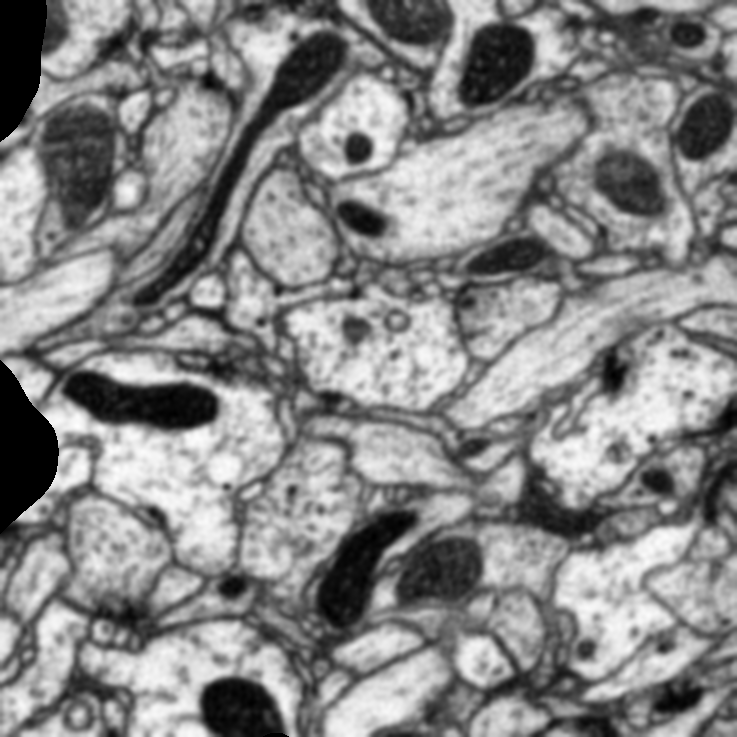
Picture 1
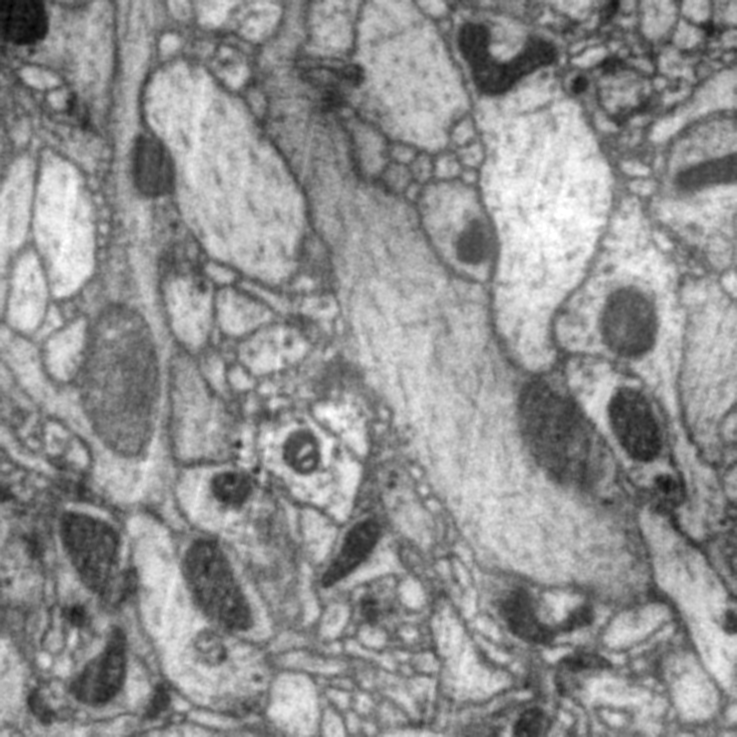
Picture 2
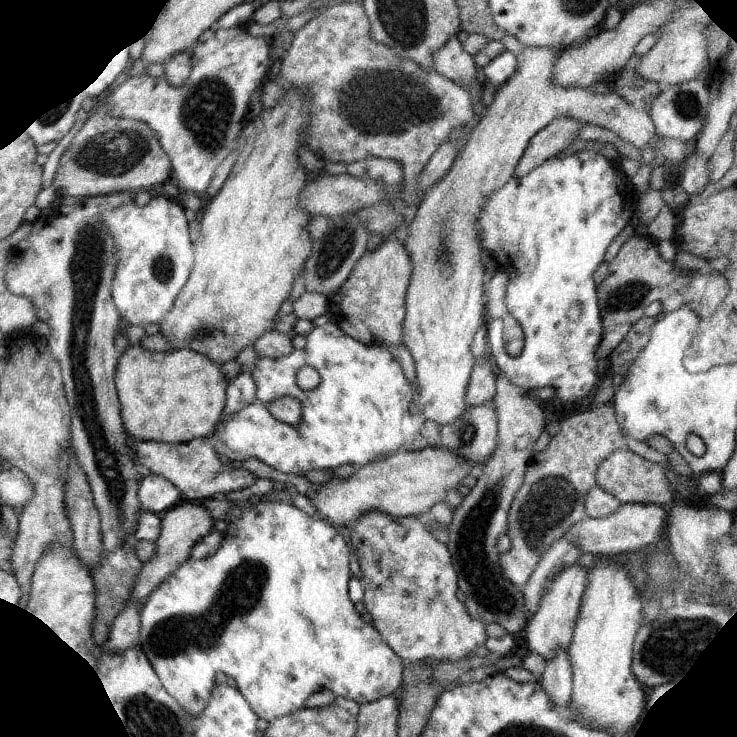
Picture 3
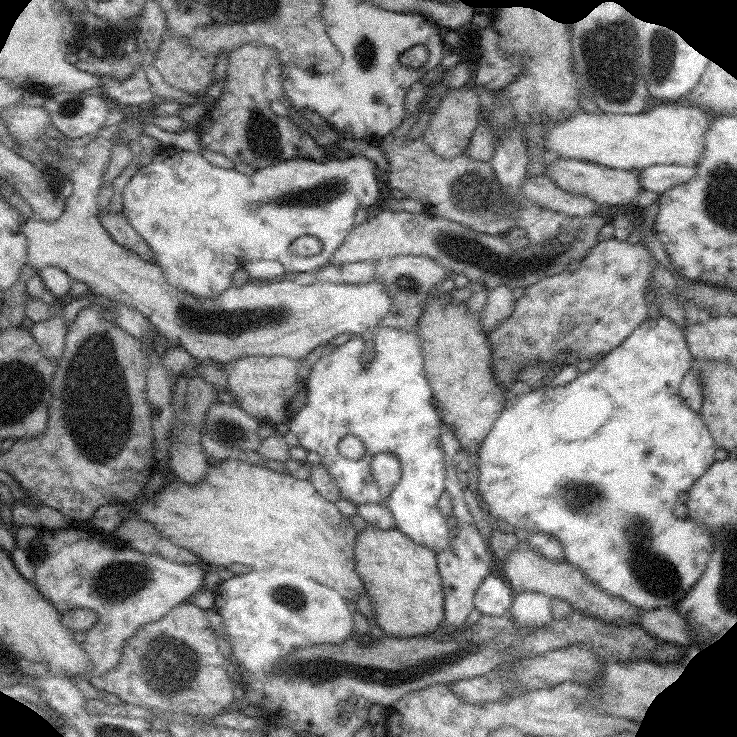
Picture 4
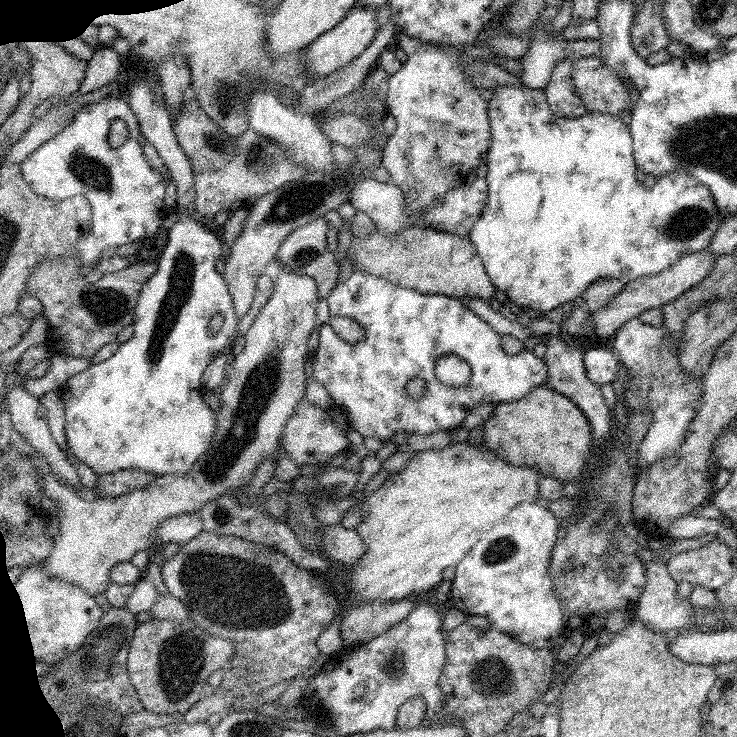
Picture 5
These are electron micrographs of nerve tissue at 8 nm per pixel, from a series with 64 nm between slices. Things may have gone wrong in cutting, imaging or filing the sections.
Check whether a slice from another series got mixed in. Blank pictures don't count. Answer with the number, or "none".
2

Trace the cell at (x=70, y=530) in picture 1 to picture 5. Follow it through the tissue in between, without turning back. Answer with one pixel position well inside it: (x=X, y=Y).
(x=600, y=89)

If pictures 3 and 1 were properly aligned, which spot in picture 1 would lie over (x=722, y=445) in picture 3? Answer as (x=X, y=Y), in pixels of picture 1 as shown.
(x=602, y=666)

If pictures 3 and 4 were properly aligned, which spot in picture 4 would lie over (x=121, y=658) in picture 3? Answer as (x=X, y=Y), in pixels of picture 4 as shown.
(x=685, y=622)

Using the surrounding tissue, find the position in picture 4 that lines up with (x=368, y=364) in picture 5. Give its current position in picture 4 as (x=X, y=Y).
(x=347, y=394)

